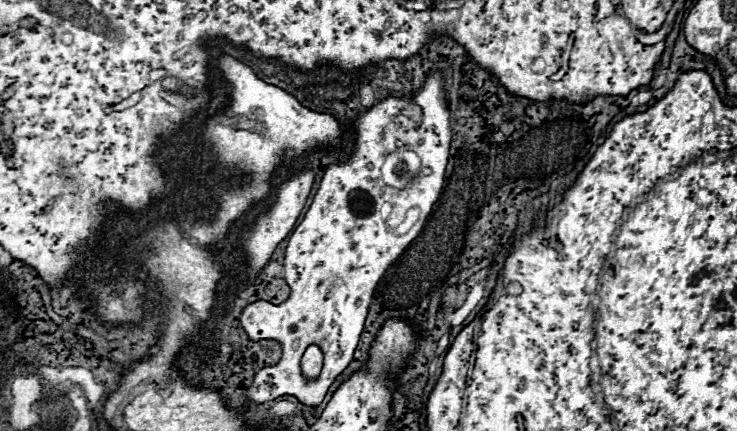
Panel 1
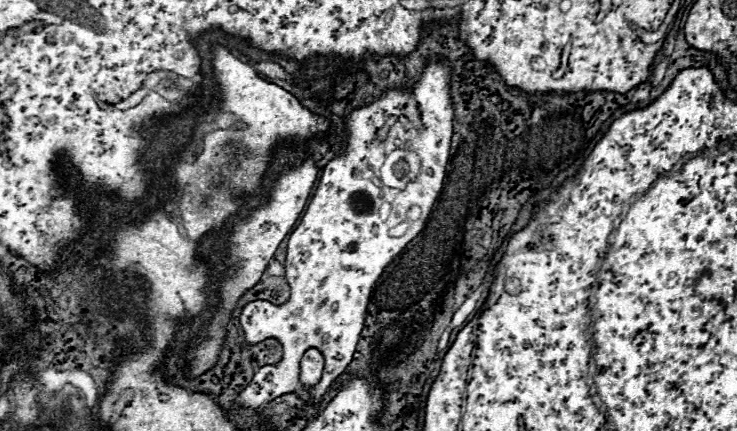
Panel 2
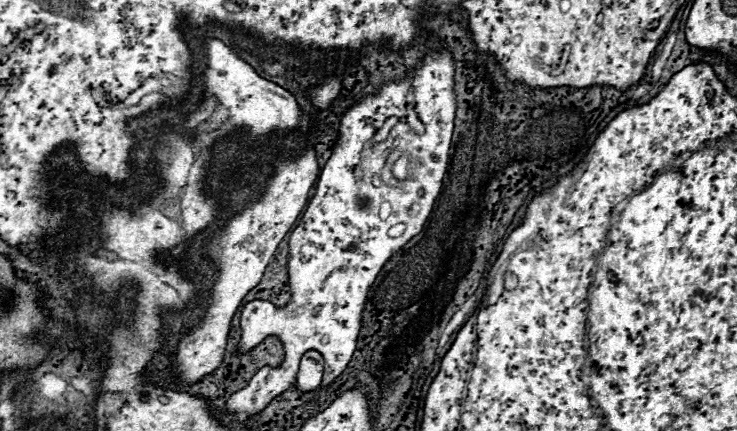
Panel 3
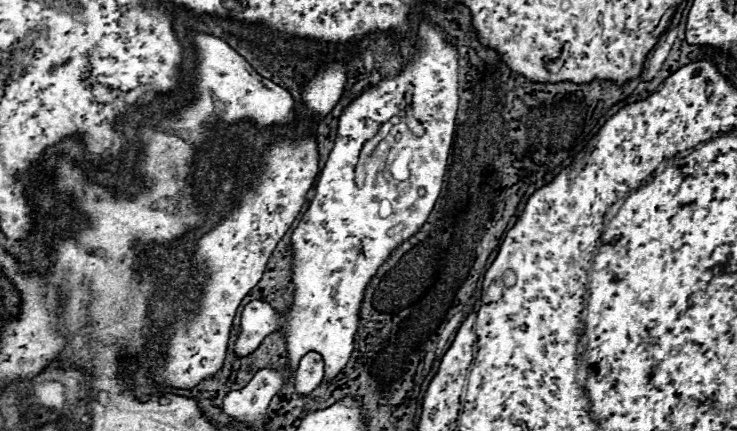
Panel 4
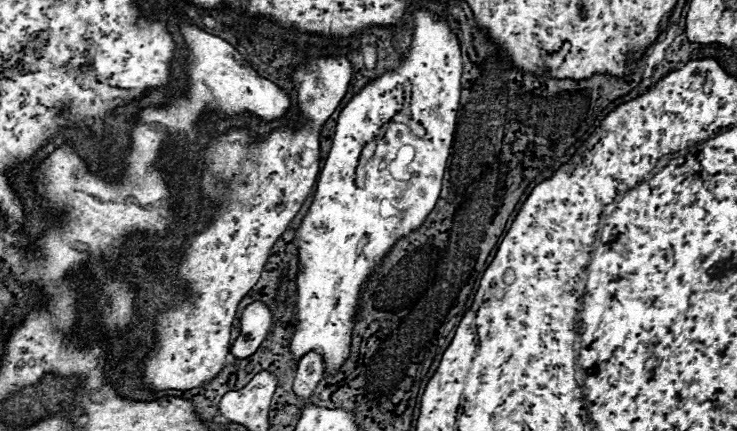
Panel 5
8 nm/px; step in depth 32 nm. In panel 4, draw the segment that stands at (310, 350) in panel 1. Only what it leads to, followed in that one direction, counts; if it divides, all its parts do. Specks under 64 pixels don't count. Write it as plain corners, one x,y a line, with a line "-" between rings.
308,352
302,356
296,374
294,388
301,395
308,395
314,388
320,386
324,376
324,362
318,352

